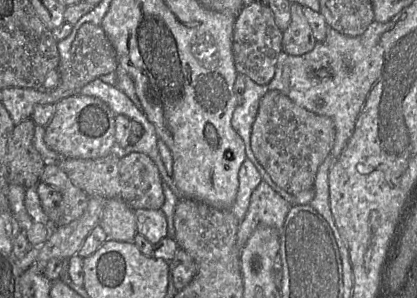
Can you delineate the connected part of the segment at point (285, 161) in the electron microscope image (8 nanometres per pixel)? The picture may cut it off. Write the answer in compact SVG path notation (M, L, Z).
M278 90L268 91L259 102L252 125L251 149L272 180L291 195L314 188L319 166L330 154L335 142L335 124L292 102Z

